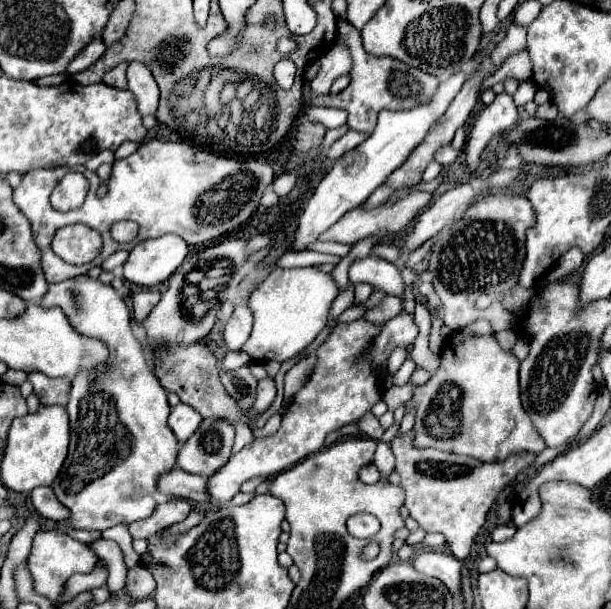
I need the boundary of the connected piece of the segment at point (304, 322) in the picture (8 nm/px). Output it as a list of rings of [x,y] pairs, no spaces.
[[[309,266],[301,269],[276,268],[269,277],[251,293],[249,309],[253,311],[255,323],[249,341],[243,351],[255,361],[287,361],[305,349],[327,325],[329,307],[335,301],[339,289],[328,273],[319,272]]]

